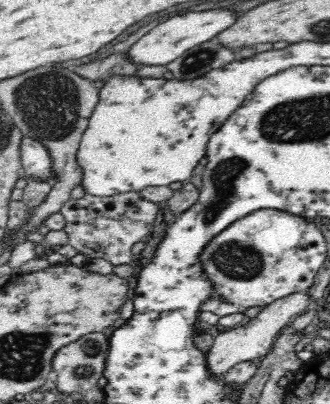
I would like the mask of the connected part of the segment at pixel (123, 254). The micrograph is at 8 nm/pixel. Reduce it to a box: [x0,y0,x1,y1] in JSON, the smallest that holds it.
[59,191,158,266]

